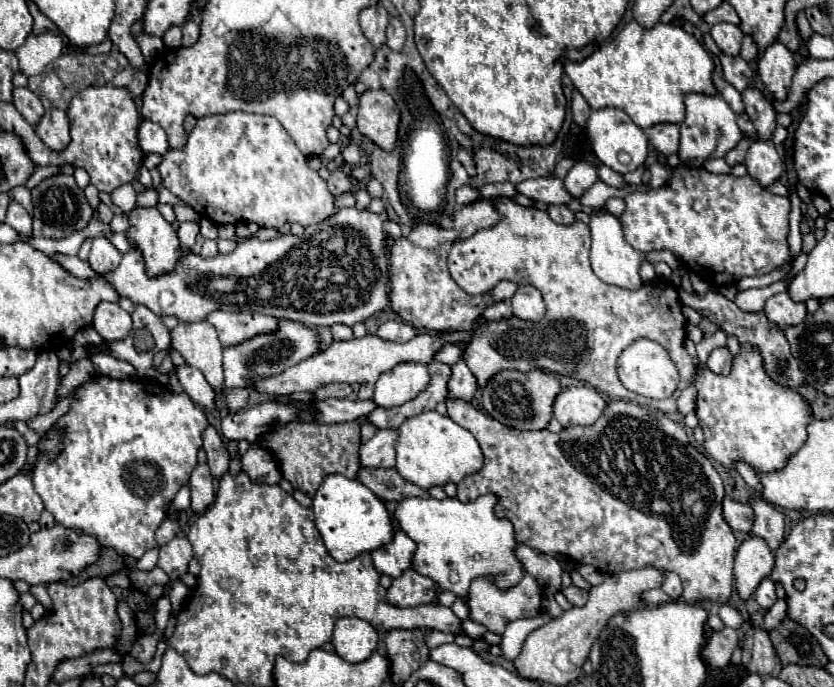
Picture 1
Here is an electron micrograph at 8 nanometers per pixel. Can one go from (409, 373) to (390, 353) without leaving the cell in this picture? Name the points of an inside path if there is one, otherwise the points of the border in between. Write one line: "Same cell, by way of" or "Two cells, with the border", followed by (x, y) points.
Two cells, with the border (374, 385), (381, 374), (397, 367), (397, 364), (419, 363), (428, 365)

